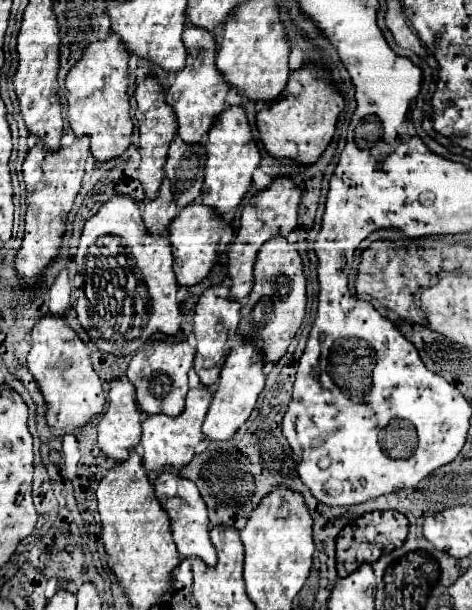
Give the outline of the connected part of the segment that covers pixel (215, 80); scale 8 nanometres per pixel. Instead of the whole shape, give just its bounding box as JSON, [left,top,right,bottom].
[167,23,229,143]

